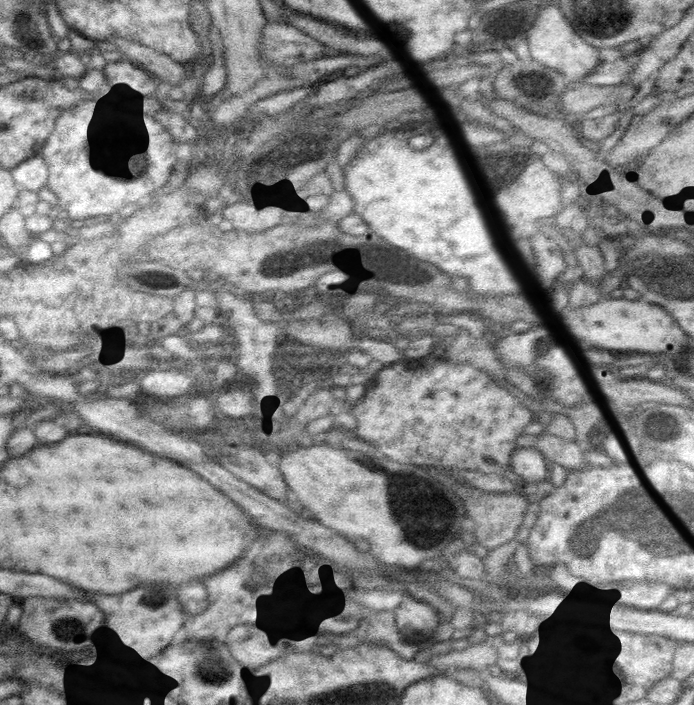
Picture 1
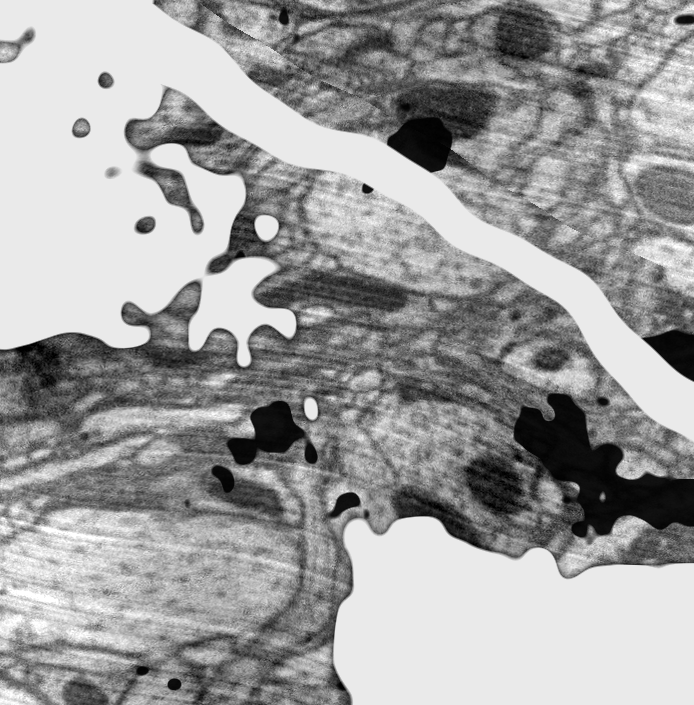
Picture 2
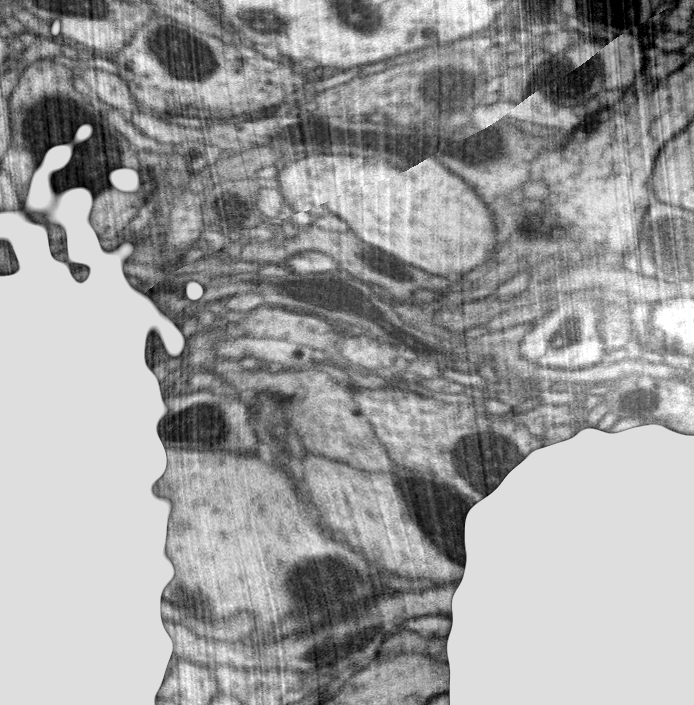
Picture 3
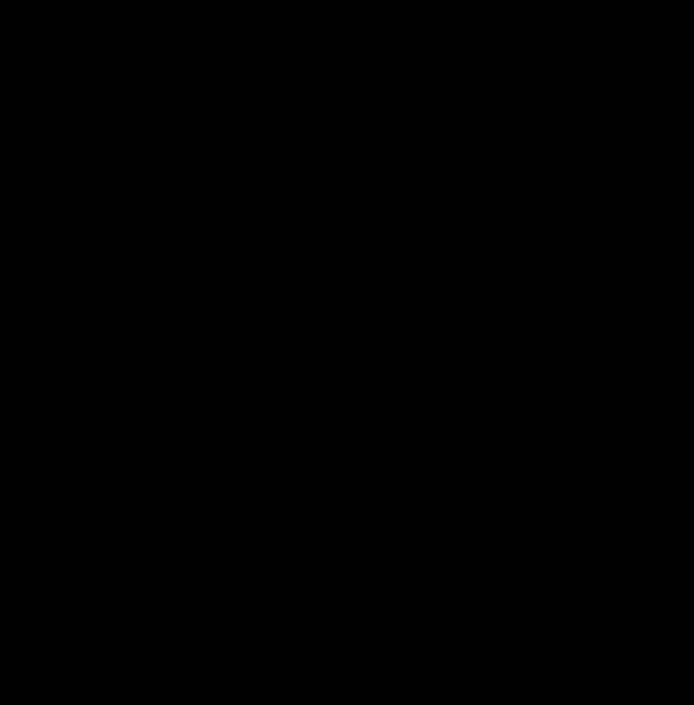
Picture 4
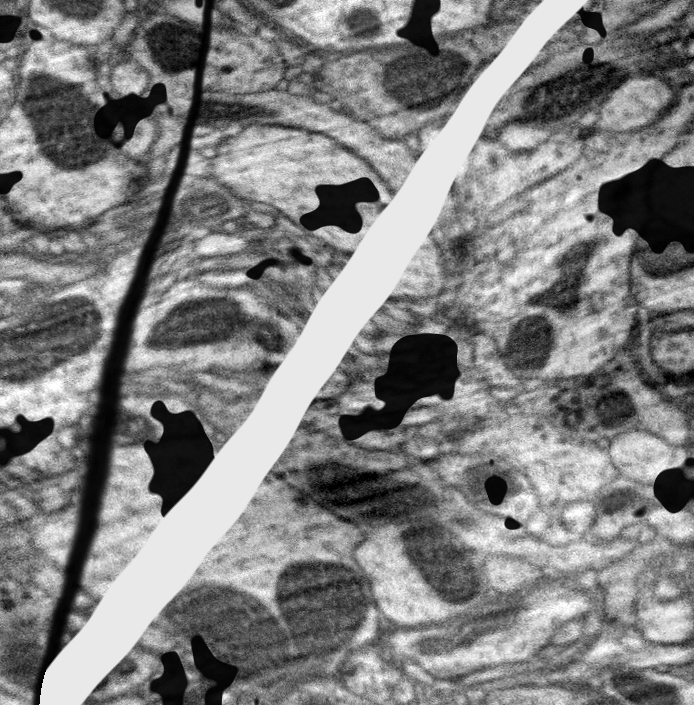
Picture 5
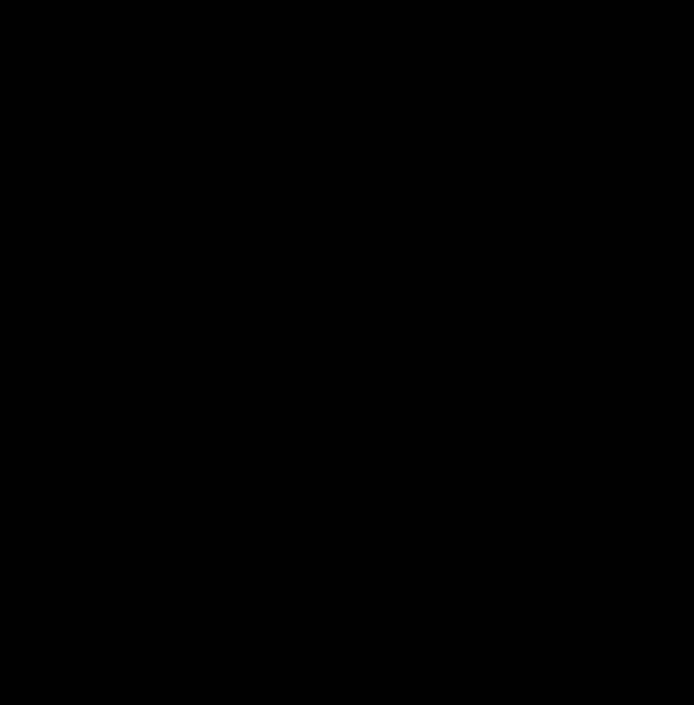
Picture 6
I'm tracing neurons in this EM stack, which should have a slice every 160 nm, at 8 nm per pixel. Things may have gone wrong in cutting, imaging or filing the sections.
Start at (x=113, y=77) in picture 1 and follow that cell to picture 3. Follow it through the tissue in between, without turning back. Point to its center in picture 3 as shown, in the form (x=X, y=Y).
(x=110, y=90)

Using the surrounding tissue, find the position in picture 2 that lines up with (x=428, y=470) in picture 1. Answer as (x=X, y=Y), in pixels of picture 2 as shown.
(x=433, y=492)

